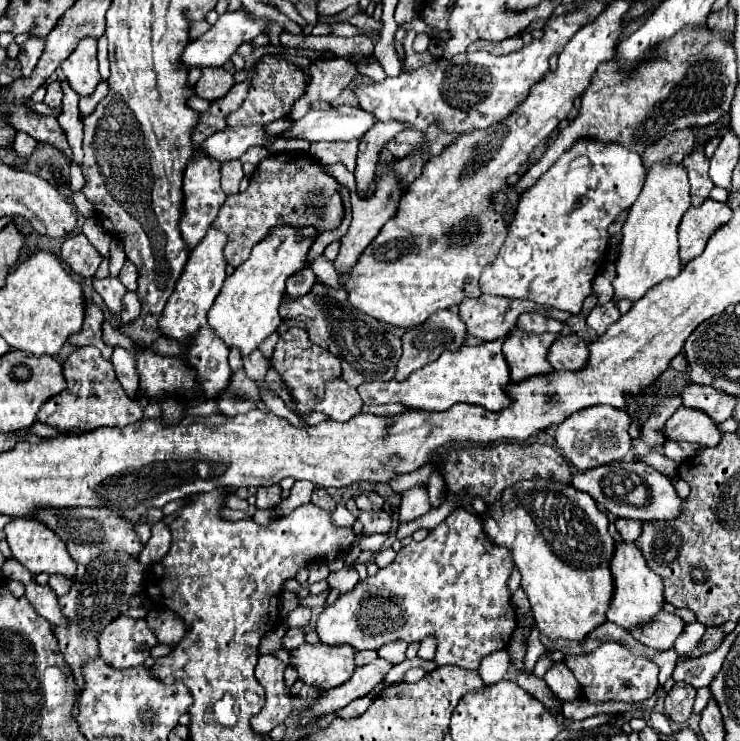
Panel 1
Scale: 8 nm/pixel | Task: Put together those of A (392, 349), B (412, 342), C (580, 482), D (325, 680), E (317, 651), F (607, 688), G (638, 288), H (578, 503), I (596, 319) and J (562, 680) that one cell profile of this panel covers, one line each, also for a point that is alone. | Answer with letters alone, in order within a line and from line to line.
A
B
C
D E
F
G
H
I
J

